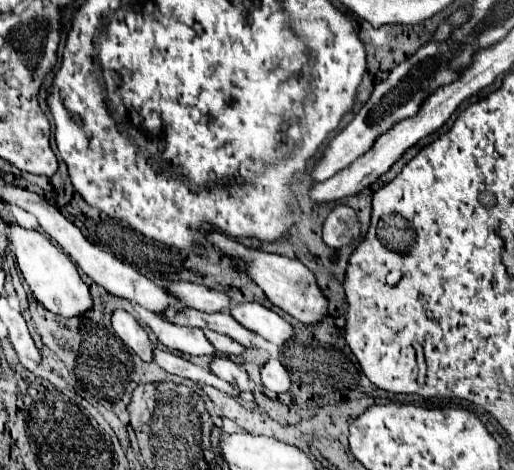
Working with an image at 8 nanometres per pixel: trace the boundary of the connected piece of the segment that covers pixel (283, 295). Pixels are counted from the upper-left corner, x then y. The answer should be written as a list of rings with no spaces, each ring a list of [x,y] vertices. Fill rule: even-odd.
[[[210,233],[208,235],[212,239],[212,243],[226,255],[232,255],[238,263],[238,267],[242,271],[246,271],[254,283],[258,283],[266,297],[278,305],[282,311],[286,311],[288,315],[292,315],[294,319],[302,321],[304,325],[314,325],[320,323],[326,315],[328,315],[328,297],[324,295],[324,291],[320,289],[314,273],[300,261],[296,259],[288,259],[284,255],[276,255],[276,253],[266,253],[266,251],[258,251],[258,249],[246,249],[244,245],[236,243],[234,239],[228,239],[222,233]]]

